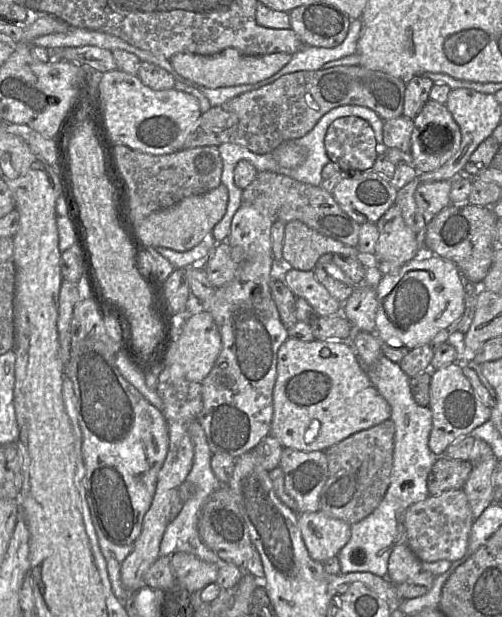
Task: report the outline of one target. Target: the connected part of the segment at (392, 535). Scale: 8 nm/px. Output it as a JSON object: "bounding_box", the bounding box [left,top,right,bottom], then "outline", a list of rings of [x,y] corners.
{"bounding_box":[337,355,436,578],"outline":[[[382,355],[373,366],[365,366],[368,377],[391,408],[390,419],[395,425],[393,465],[387,492],[379,506],[362,521],[350,525],[351,537],[337,557],[341,574],[369,572],[387,578],[388,560],[392,549],[406,544],[405,514],[408,508],[428,496],[427,477],[436,455],[429,448],[432,412],[418,405],[410,390],[408,375],[398,363]]]}

